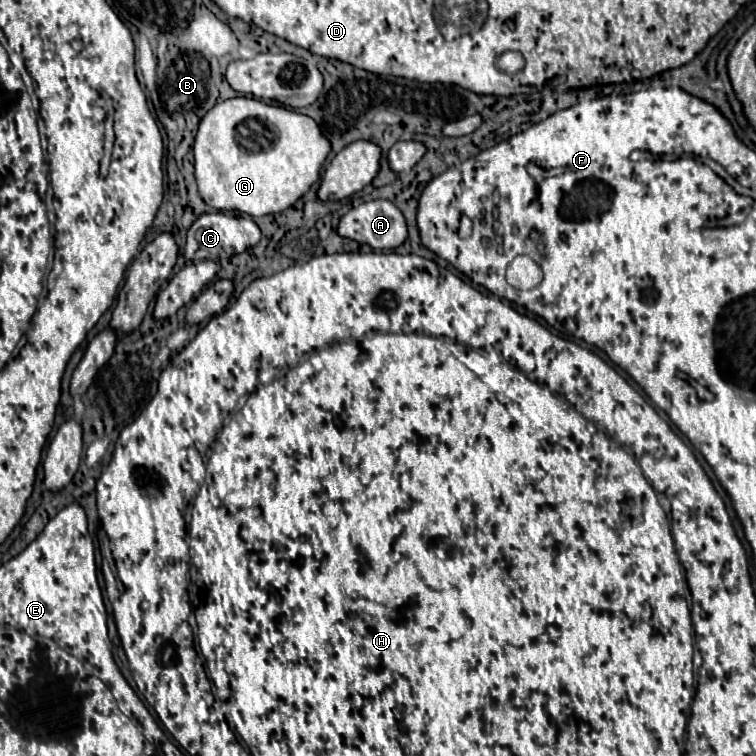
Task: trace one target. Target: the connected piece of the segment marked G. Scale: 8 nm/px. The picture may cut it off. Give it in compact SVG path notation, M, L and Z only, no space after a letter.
M236 97L218 103L208 111L198 127L194 141L196 181L206 205L218 211L240 211L248 215L270 215L294 205L320 177L320 167L330 153L330 141L322 135L314 119L294 113L280 105L268 105L250 97Z

